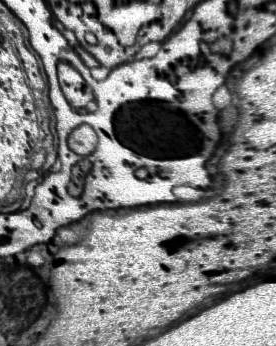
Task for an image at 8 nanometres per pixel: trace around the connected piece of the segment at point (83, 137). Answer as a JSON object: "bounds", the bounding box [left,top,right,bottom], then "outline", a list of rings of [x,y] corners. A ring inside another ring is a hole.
{"bounds":[69,124,97,156],"outline":[[[83,124],[69,134],[69,148],[79,156],[89,156],[97,146],[97,134],[91,126]]]}

